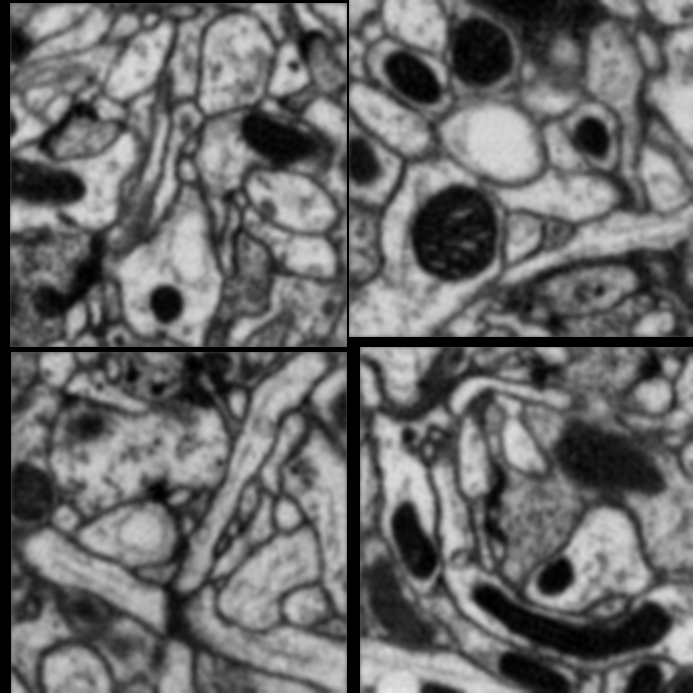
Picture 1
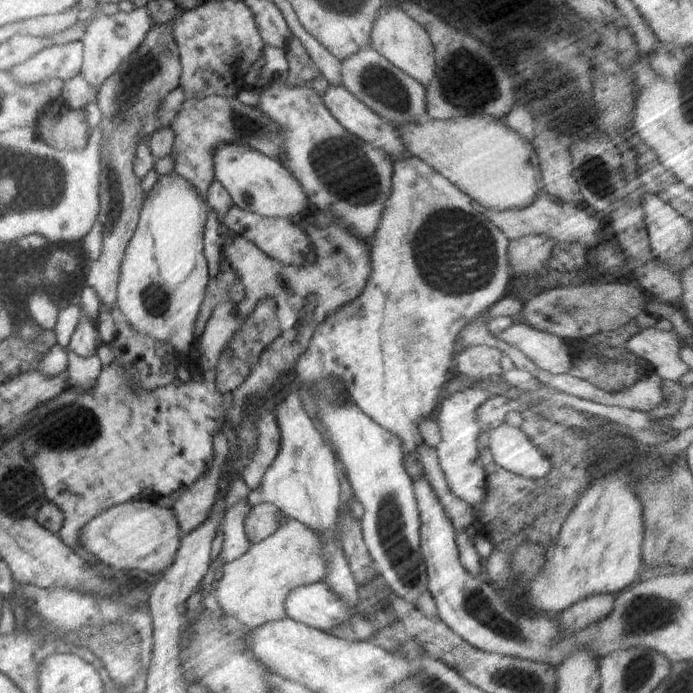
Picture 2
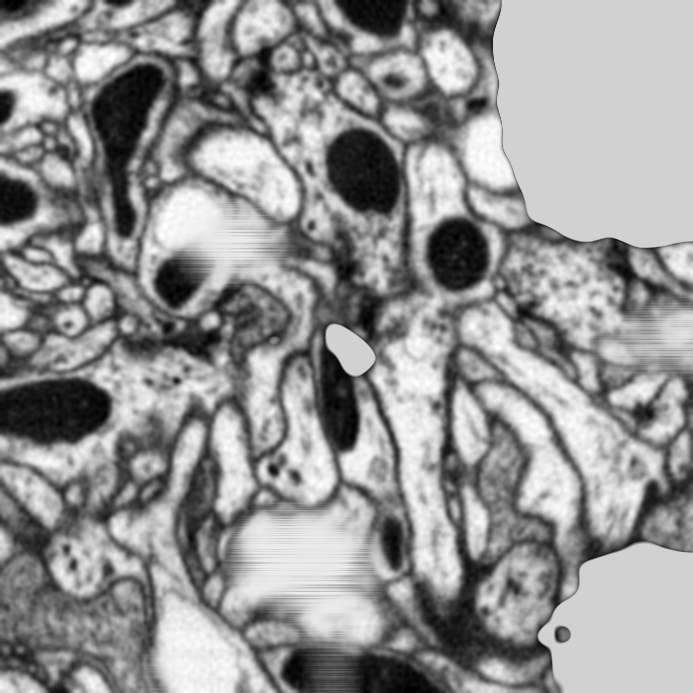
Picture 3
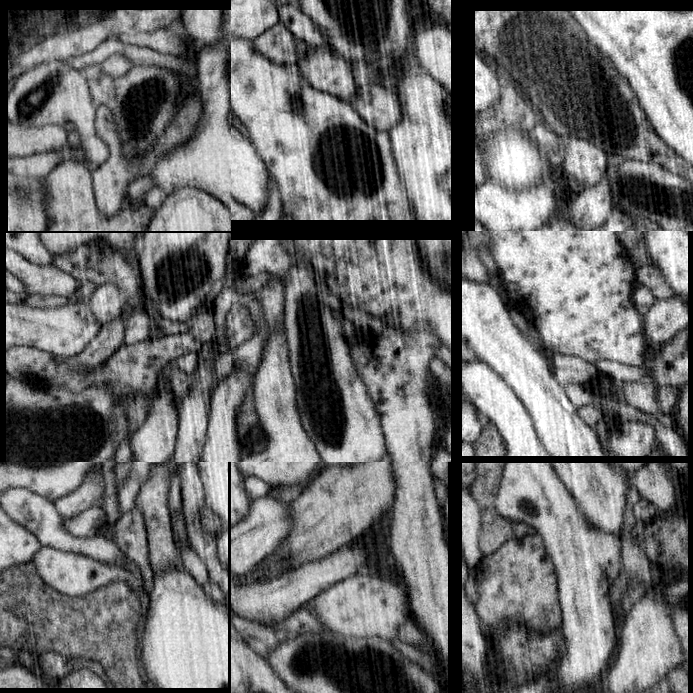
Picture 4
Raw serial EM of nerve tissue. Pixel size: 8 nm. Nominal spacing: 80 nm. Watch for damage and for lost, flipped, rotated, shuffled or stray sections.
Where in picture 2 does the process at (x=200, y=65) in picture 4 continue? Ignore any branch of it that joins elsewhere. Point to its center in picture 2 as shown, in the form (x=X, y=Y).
(x=259, y=184)

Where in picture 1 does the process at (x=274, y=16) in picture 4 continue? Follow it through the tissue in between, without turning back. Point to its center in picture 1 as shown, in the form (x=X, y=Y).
(x=237, y=54)

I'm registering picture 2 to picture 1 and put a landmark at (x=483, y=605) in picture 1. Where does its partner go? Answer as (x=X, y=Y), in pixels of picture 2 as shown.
(x=474, y=617)

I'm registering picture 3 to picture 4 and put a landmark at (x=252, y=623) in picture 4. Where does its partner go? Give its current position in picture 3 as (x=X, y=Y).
(x=258, y=633)

